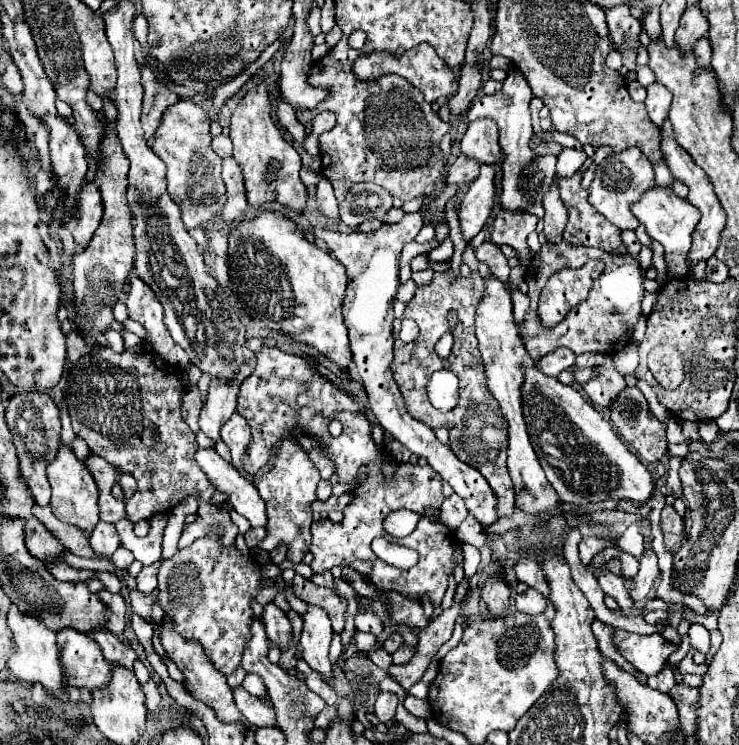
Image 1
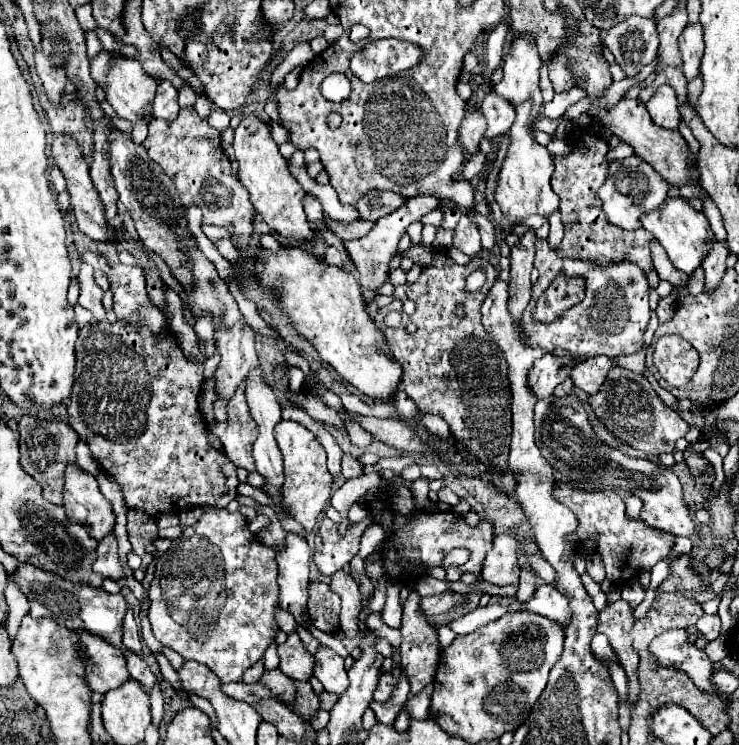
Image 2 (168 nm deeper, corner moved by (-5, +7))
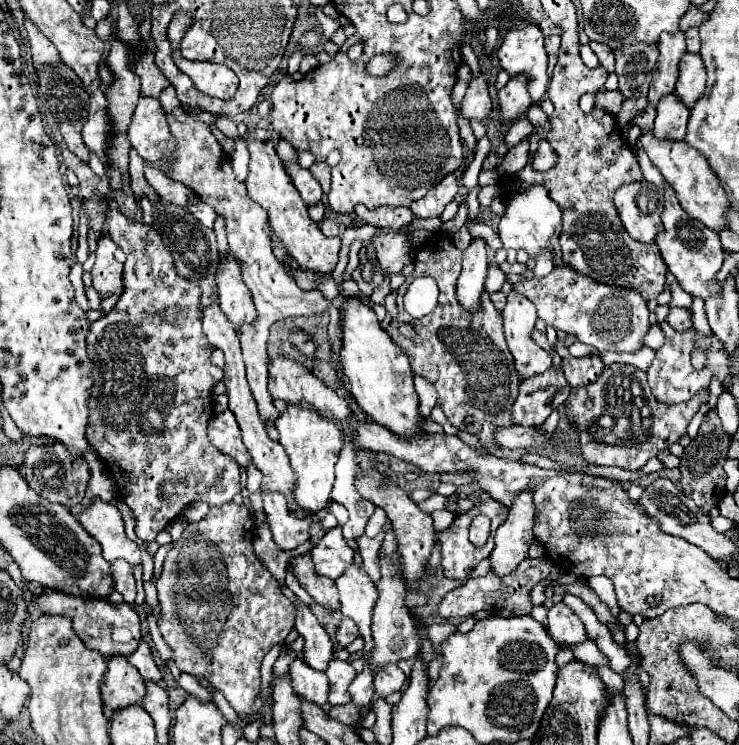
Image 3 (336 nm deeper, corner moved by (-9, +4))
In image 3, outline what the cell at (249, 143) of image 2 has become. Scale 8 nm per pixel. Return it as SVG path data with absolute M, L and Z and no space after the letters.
M256 128L254 134L248 136L246 146L250 150L250 174L246 178L248 196L268 212L268 220L270 220L272 230L284 242L288 254L304 270L314 270L314 272L320 272L320 274L332 272L336 262L338 262L340 240L326 238L322 234L322 230L318 228L318 224L310 220L308 206L304 206L304 200L300 198L300 192L294 188L290 176L286 174L286 168L284 168L282 160L276 154L272 134L268 130Z

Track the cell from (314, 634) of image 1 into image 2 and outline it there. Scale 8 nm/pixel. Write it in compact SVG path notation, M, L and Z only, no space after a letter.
M320 647L316 653L316 667L314 677L320 679L326 691L342 695L348 689L348 677L344 669L344 659L336 655L330 647Z

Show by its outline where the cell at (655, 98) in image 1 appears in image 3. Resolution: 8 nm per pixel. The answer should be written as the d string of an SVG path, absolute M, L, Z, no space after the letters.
M674 92L666 94L658 102L658 116L652 132L656 138L682 140L686 136L688 118L690 118L690 112L684 106L684 102Z

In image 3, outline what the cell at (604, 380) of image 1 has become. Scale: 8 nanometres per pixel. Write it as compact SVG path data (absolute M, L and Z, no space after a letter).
M562 342L556 344L556 350L562 358L562 370L566 374L566 380L572 388L582 388L582 386L588 386L588 384L596 382L606 368L598 354L584 356L584 358L574 358Z

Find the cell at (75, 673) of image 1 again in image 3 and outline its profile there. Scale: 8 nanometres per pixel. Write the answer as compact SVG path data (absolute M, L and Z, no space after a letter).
M112 656L108 670L100 684L102 700L108 708L118 710L142 700L146 688L138 670L126 660L126 656Z

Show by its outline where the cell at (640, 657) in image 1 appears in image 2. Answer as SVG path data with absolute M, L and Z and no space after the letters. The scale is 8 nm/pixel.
M672 629L658 635L650 645L650 653L660 665L682 669L700 691L720 695L718 687L710 681L714 675L714 663L708 659L704 649L698 649L690 641L686 629Z

